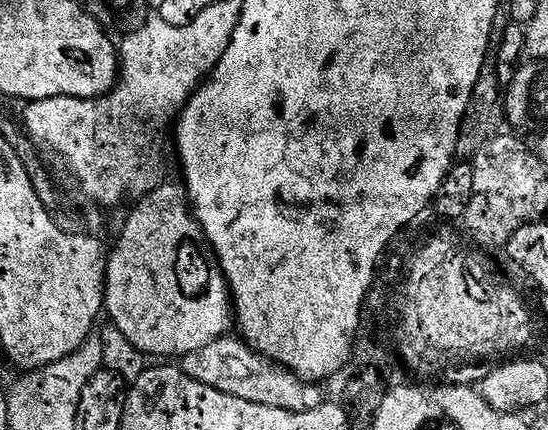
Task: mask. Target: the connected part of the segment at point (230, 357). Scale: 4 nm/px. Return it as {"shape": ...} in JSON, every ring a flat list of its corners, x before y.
{"shape":[[225,336,204,345,195,354,185,357,183,371,200,384,218,392,247,400,252,404,282,408,283,411,302,410,307,407,305,381,283,367,276,366,263,355,250,349,247,343,234,336]]}

